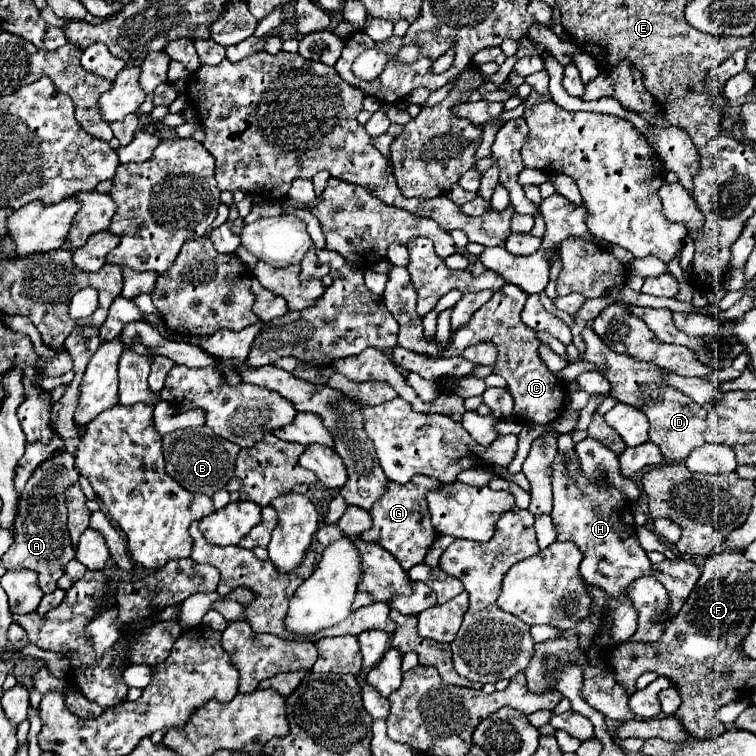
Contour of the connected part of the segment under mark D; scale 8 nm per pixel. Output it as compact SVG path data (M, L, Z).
M586 326L582 330L582 338L586 342L586 354L582 356L582 360L606 366L606 372L602 372L602 374L612 384L612 396L616 396L624 404L630 404L630 406L642 410L648 416L650 442L654 442L662 450L662 454L668 462L684 462L686 456L694 448L704 444L702 432L708 426L706 424L706 410L700 404L696 404L694 400L690 400L688 396L684 396L682 392L668 388L662 382L662 378L658 376L660 368L656 364L640 362L640 360L634 360L626 354L616 354L614 350L610 350L602 342L602 338L590 326Z

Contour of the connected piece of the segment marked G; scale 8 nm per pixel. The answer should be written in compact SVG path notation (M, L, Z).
M414 476L412 482L408 482L408 484L388 482L386 494L370 510L372 528L366 530L366 532L362 532L360 540L380 544L384 550L388 550L400 562L400 566L406 572L412 566L422 564L424 556L426 556L426 552L430 548L430 544L438 536L436 528L432 526L430 512L426 508L426 492L430 492L430 488L438 488L438 484L440 482L434 480L434 478L430 478L430 476Z

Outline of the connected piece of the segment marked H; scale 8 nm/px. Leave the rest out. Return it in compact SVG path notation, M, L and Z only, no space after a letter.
M558 450L554 464L552 464L552 488L554 488L554 510L552 510L552 522L558 532L558 540L572 540L584 554L584 560L580 564L582 578L590 584L606 592L608 596L608 608L610 608L610 636L616 646L622 642L628 642L630 636L638 628L638 614L634 612L634 606L630 604L626 592L628 586L642 578L650 576L652 562L648 560L646 552L640 548L638 536L636 536L636 524L632 514L632 504L612 488L606 480L588 480L582 472L574 480L568 472L568 458L562 450Z

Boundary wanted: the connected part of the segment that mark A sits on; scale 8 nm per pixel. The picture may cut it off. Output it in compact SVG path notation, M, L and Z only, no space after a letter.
M68 452L56 454L30 476L24 492L20 494L20 508L16 516L16 540L10 550L2 556L6 570L28 568L38 572L38 586L44 594L56 590L56 582L62 576L62 568L68 560L74 558L74 548L70 544L68 528L66 528L66 498L64 490L78 480L78 468L74 464L74 456Z

